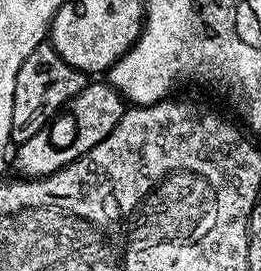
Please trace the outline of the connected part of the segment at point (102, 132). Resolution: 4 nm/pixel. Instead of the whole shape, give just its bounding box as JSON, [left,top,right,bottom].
[16,81,127,179]

